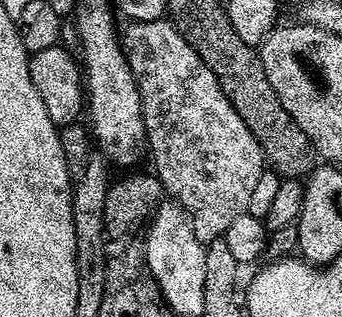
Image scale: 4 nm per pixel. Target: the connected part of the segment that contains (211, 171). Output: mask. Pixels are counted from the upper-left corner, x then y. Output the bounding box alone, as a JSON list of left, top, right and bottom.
[123,18,267,243]

